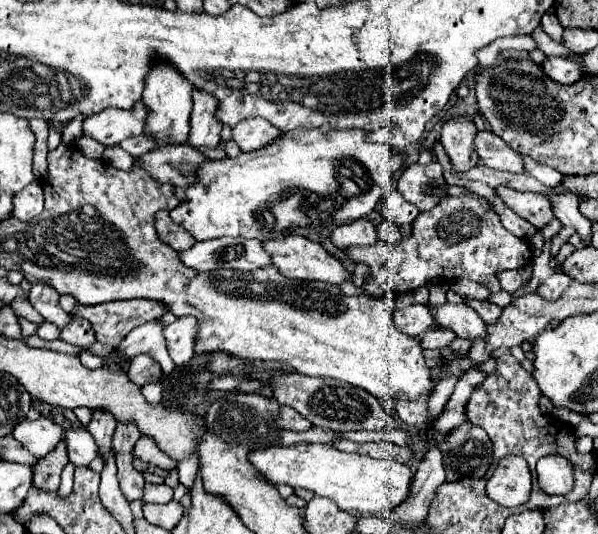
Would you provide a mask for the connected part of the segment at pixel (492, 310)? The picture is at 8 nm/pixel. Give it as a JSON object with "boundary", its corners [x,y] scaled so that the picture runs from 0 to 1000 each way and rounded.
{"boundary":[[[778,562],[778,569],[781,573],[788,573],[814,607],[821,607],[821,603],[834,603],[834,588],[841,584],[841,577],[838,573],[831,573],[831,569],[821,569],[818,562],[808,562],[808,566],[801,566],[801,562]]]}

